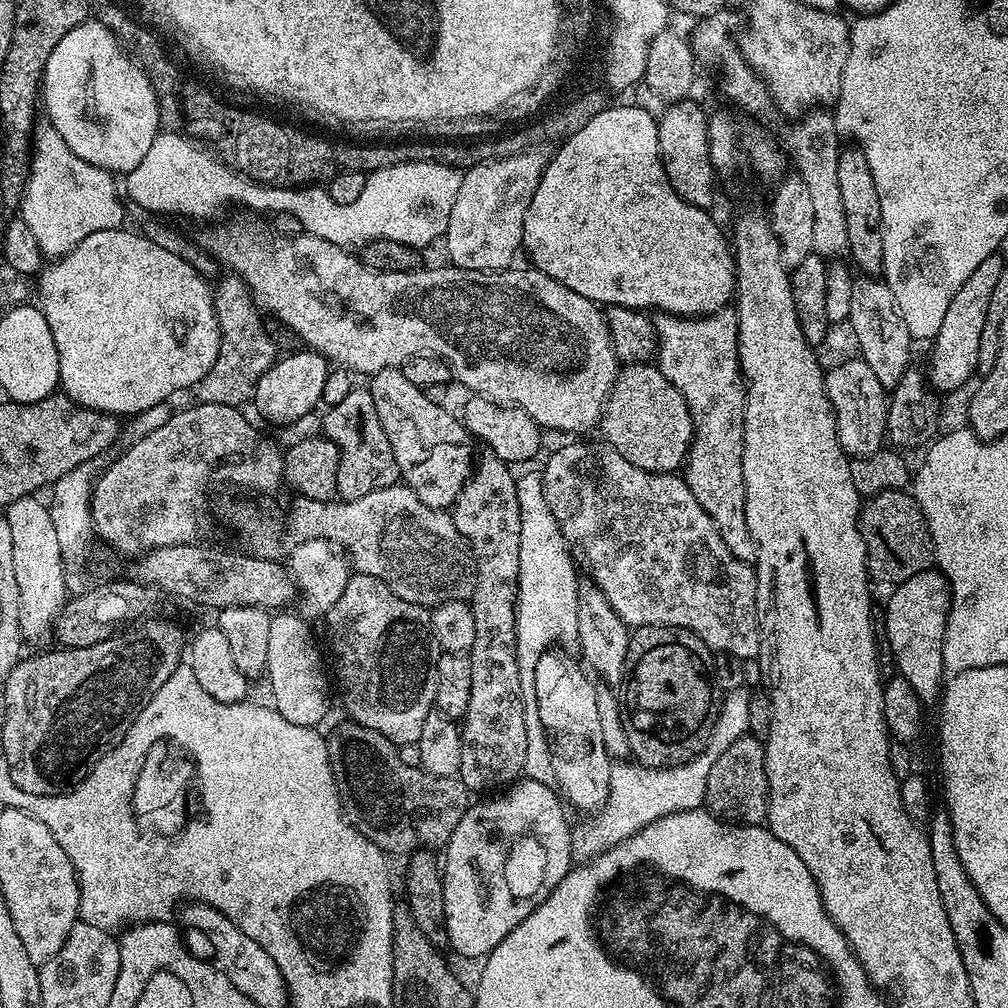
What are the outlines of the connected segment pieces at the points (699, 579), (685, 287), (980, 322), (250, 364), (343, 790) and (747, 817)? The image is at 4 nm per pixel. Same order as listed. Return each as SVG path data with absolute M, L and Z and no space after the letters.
M607 442L599 443L562 445L545 462L544 468L542 467L542 475L546 490L546 502L550 506L554 518L560 523L564 539L573 549L581 548L584 551L584 560L588 563L593 578L596 579L593 580L595 587L599 588L602 595L610 602L610 606L618 614L618 618L622 618L622 622L632 630L641 628L643 624L685 628L698 638L702 638L702 642L706 642L706 646L716 654L749 658L748 656L758 655L760 648L762 652L762 624L761 621L760 624L756 621L758 585L755 567L749 561L739 560L734 558L734 554L730 554L726 542L722 542L722 534L716 529L716 524L710 518L710 514L706 514L706 510L702 510L698 498L694 498L694 494L688 489L688 483L679 475L647 472L634 466L634 462L626 462L626 458L622 458L622 454L618 454L618 450L614 450Z
M625 102L621 108L601 107L599 112L594 112L586 123L580 125L577 132L573 132L559 145L556 154L551 156L544 168L544 174L538 184L538 190L534 190L534 198L526 210L524 219L524 243L523 251L528 251L528 256L534 267L539 272L544 272L550 278L562 282L574 294L582 294L582 298L590 298L601 306L626 306L627 308L639 308L641 310L653 310L660 314L670 316L710 316L714 312L725 311L724 304L733 299L736 291L736 257L733 245L724 237L722 229L716 225L716 220L711 211L690 206L670 186L666 178L666 170L662 166L662 157L658 150L658 130L656 129L657 117L650 115L646 110L636 107L631 102Z
M999 253L980 260L974 273L957 285L954 298L948 300L946 315L940 320L939 330L933 335L930 356L929 383L937 390L956 390L964 385L978 370L978 353L981 350L982 329L989 313L991 295L1006 266Z
M227 275L220 281L215 281L212 298L220 327L218 358L214 366L210 366L208 373L201 378L198 393L200 392L199 399L205 404L244 406L244 403L248 404L253 399L259 379L276 363L278 353L276 344L264 325L265 317L252 298L252 291L245 286L240 276Z
M347 723L327 733L326 739L330 766L336 779L336 788L340 791L340 804L352 825L384 853L393 857L404 858L413 852L436 850L448 844L450 834L454 834L454 826L462 822L462 814L466 814L470 806L468 787L456 776L431 776L421 767L408 766L402 762L397 745L385 736L361 724Z
M751 734L738 738L714 762L706 782L703 807L719 820L731 825L763 825L768 819L768 779L766 778L765 741L755 740Z

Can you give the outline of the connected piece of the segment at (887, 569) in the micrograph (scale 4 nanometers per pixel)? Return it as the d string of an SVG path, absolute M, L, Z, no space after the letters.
M911 491L880 492L871 497L860 509L858 527L868 547L868 571L875 583L895 586L933 567L932 535Z

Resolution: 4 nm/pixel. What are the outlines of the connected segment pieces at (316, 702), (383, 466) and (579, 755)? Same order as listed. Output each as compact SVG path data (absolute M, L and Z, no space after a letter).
M280 612L272 616L269 631L269 653L266 676L270 678L273 707L288 722L317 727L328 712L330 686L322 656L309 624L302 616Z
M354 386L338 405L329 407L326 414L326 432L330 442L338 446L340 461L338 462L338 486L336 491L341 501L363 498L379 488L389 488L400 480L398 462L394 462L394 450L390 450L390 438L386 438L386 430L382 430L382 418L378 418L378 410L374 410L374 398L367 387Z
M549 650L540 657L531 689L548 737L548 755L552 758L555 787L566 800L568 795L569 805L572 803L584 812L596 814L608 801L614 760L602 742L602 725L598 722L596 701L597 685L592 685L588 681L589 673L564 652L567 651Z

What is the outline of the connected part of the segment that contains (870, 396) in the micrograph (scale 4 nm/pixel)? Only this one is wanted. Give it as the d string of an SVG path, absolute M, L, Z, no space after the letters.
M863 358L848 361L826 372L824 388L836 415L836 433L840 445L849 457L859 458L881 451L888 430L888 401L886 389L878 382L874 370Z

